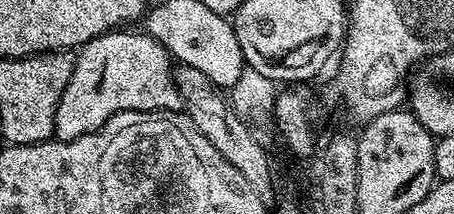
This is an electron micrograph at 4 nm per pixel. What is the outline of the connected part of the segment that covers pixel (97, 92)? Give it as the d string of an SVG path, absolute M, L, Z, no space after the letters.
M133 30L105 32L99 38L81 45L76 53L71 82L67 82L67 90L63 90L63 98L59 98L59 110L55 110L53 134L56 139L74 140L83 134L98 132L112 116L120 112L175 112L182 107L175 64L168 50L145 30L129 31Z

